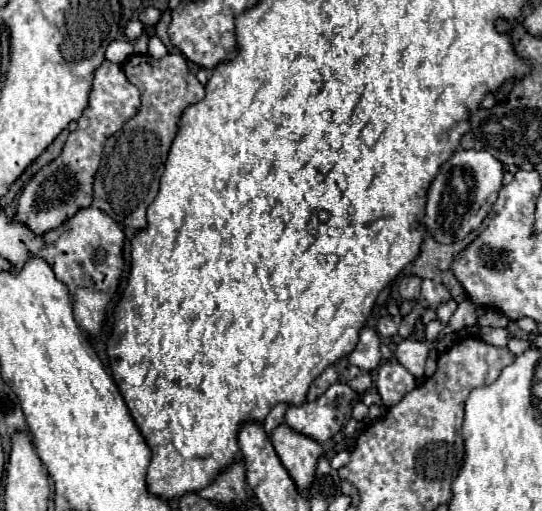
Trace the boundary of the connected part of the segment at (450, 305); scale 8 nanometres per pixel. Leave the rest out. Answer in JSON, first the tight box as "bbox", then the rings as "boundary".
{"bbox":[436,299,458,324],"boundary":[[[453,299],[448,300],[448,302],[444,302],[442,306],[438,306],[438,308],[436,308],[436,318],[438,318],[440,322],[444,322],[444,324],[446,324],[446,322],[450,320],[450,316],[452,316],[456,311],[457,307],[458,304],[457,302],[454,302]]]}

